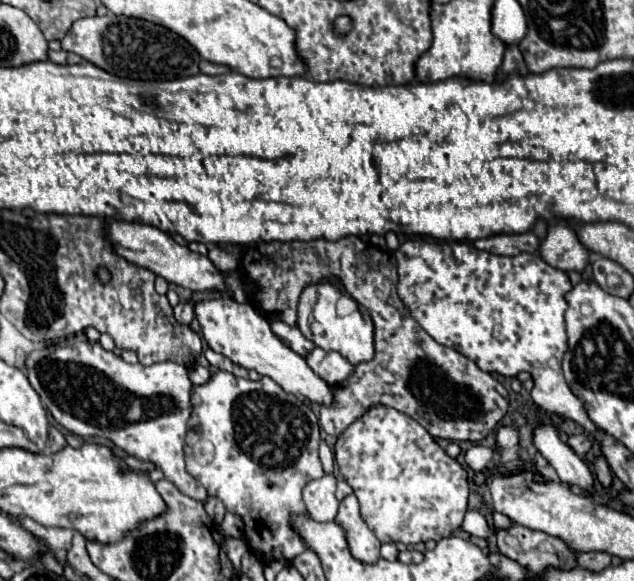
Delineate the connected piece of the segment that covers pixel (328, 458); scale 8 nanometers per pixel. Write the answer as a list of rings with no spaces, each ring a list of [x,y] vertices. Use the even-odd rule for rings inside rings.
[[[324,440],[320,442],[320,462],[322,462],[322,468],[324,468],[326,474],[334,472],[334,454]]]

